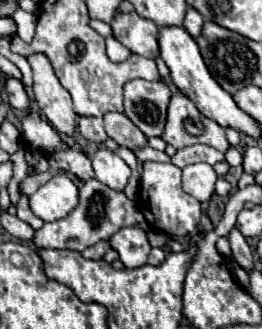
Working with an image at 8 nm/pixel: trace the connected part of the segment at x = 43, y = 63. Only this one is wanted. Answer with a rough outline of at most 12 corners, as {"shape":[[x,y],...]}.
{"shape":[[32,53],[32,89],[40,111],[62,135],[76,113],[48,57]]}

